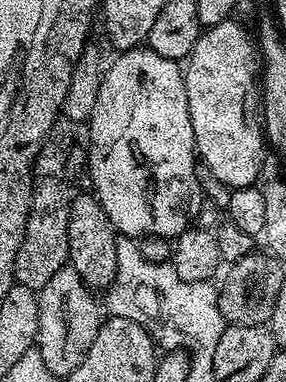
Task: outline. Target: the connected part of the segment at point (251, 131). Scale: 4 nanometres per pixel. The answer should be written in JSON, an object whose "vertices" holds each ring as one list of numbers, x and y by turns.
{"vertices":[[230,20,206,27,200,33,190,58,186,59,183,79,189,96,189,120,193,120,193,136,198,157,211,169,211,178,221,180,228,188,254,186,263,166,265,130,261,125,261,94,257,83,261,78,261,58,256,43,238,21]]}

